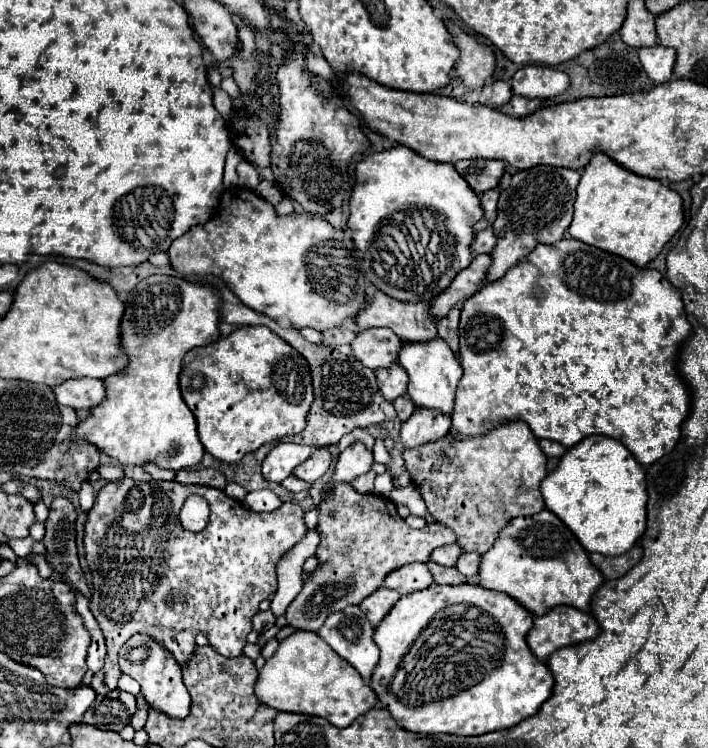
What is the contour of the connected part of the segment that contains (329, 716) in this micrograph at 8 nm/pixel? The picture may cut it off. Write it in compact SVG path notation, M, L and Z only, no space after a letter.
M297 631L297 633L289 635L285 641L279 643L279 649L275 651L275 655L271 659L267 659L263 671L259 673L259 679L257 679L257 697L277 711L319 715L335 727L351 725L359 715L363 715L365 711L369 711L377 705L377 695L359 677L359 673L343 657L337 657L337 653L333 653L333 649L329 649L329 645L325 645L325 641L321 641L321 637L317 633L305 633L305 631Z

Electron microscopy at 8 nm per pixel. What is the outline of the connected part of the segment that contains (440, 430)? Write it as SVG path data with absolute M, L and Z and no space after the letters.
M415 409L415 413L401 427L401 443L405 449L415 449L447 435L451 415L433 409Z

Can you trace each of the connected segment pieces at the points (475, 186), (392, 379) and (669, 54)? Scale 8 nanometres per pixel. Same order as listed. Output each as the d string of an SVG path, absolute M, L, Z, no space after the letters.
M469 159L457 161L455 169L471 185L471 189L481 195L483 191L489 191L499 185L499 179L505 171L505 163L491 159Z
M393 363L387 369L377 369L375 377L379 383L379 391L387 401L395 401L395 399L407 395L409 375L405 373L405 369L399 363Z
M655 45L655 47L641 47L639 49L639 59L649 75L657 85L669 81L675 65L675 49L669 49L665 45Z

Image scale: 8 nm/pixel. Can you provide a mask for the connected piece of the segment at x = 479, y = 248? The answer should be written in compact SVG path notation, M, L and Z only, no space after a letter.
M491 227L485 231L479 231L473 241L473 253L491 253L495 243L497 243L497 235L493 233Z

